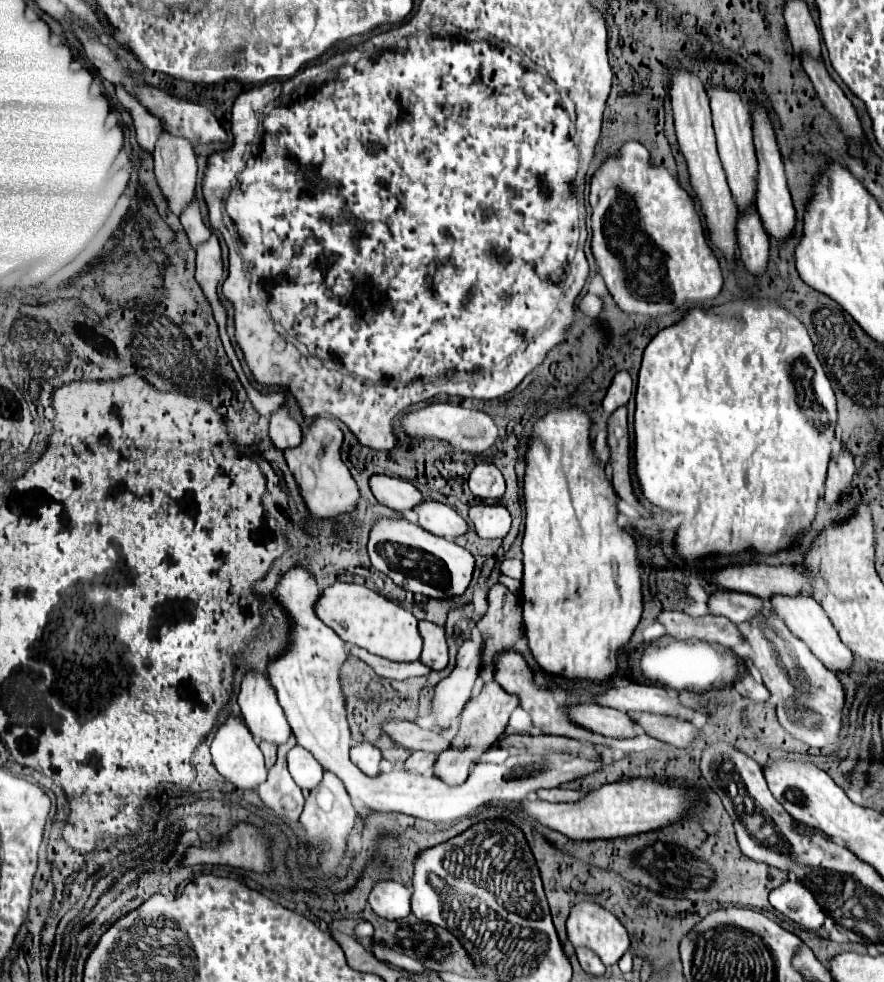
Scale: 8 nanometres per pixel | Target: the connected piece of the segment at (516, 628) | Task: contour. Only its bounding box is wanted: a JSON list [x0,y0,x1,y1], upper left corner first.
[478,584,522,666]

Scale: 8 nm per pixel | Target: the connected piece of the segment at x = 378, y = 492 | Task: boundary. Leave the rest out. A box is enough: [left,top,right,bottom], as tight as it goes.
[370,476,424,512]

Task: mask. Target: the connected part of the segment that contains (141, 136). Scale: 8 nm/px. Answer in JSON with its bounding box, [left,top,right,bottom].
[116,84,162,152]

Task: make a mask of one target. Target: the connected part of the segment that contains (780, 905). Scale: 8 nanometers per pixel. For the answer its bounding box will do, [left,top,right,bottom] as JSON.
[770,880,824,930]

